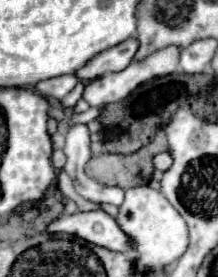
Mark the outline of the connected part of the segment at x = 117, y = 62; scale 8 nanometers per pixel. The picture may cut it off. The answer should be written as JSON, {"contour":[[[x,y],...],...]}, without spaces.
{"contour":[[[130,37],[130,39],[122,41],[120,45],[98,53],[82,69],[76,71],[76,77],[80,81],[94,81],[94,79],[98,79],[98,77],[102,77],[106,73],[122,71],[132,63],[136,51],[138,51],[138,39]]]}

